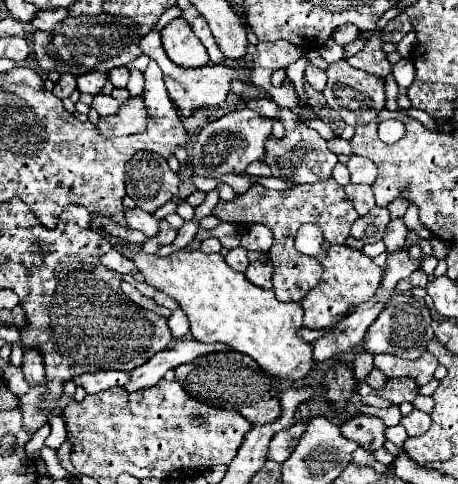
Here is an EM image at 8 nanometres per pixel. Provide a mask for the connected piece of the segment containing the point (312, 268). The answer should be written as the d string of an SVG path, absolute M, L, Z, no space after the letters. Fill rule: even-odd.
M334 180L298 184L298 186L294 186L290 190L282 190L282 192L266 190L260 184L256 184L246 194L236 196L232 202L220 200L214 210L214 216L218 216L222 222L232 222L232 224L258 222L272 230L272 234L274 234L274 244L270 250L272 264L274 264L272 284L274 284L276 298L280 298L282 302L300 302L306 296L306 292L312 290L316 286L316 282L320 282L320 276L322 276L322 268L318 266L318 262L296 250L294 236L296 236L298 228L302 224L310 224L310 222L318 224L324 230L324 238L328 242L344 244L344 240L350 234L352 222L358 218L352 202L346 198L344 188Z

